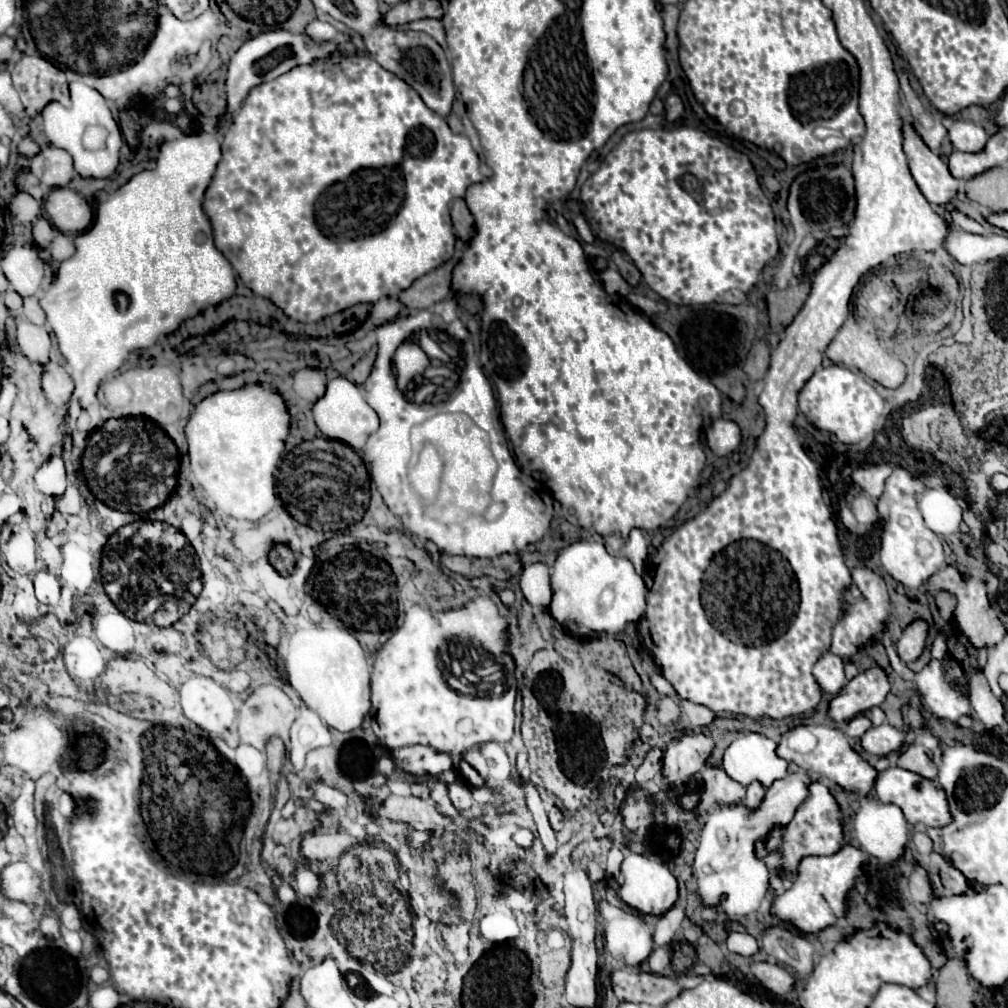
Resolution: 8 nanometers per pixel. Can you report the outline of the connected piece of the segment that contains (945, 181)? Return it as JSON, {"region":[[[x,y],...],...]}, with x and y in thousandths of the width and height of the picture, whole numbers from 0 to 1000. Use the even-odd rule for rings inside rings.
{"region":[[[903,122],[897,124],[897,152],[907,180],[923,203],[942,203],[948,199],[950,178],[942,172],[940,164],[907,134]]]}

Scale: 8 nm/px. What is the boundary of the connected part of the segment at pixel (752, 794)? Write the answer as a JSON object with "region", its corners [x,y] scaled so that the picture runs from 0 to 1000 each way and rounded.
{"region":[[[748,775],[746,779],[740,781],[740,793],[738,793],[738,799],[742,799],[744,803],[748,803],[748,801],[756,795],[756,789],[758,789],[758,781],[756,781],[752,775]]]}

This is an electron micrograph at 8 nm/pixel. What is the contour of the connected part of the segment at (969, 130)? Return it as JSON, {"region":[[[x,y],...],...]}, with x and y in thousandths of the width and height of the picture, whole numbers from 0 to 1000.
{"region":[[[946,118],[944,126],[940,128],[940,138],[944,140],[946,148],[968,152],[978,144],[978,130],[974,124],[958,118]]]}

